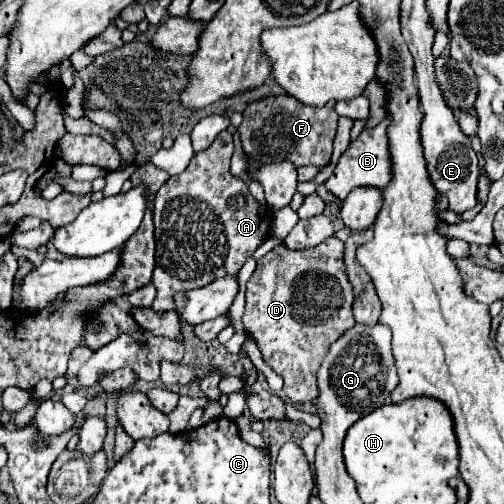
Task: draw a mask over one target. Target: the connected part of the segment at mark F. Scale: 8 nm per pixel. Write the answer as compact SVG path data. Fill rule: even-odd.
M271 95L261 101L251 103L243 111L243 123L239 125L243 151L255 161L281 161L289 159L297 167L315 165L325 167L331 159L333 137L337 129L335 103L329 101L323 107L311 107L301 101L295 101L291 95Z

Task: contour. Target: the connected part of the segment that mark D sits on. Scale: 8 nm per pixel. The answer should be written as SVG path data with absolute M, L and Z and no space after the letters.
M329 237L327 241L319 243L313 249L303 249L303 251L293 251L287 249L285 245L277 245L271 249L263 259L257 261L257 269L247 281L247 291L245 291L245 315L243 315L243 325L249 337L255 339L263 361L283 377L283 393L293 401L293 403L305 403L313 401L319 395L317 389L317 371L329 351L329 347L355 325L351 305L353 305L353 293L351 285L345 275L345 265L343 265L343 241L337 237Z

